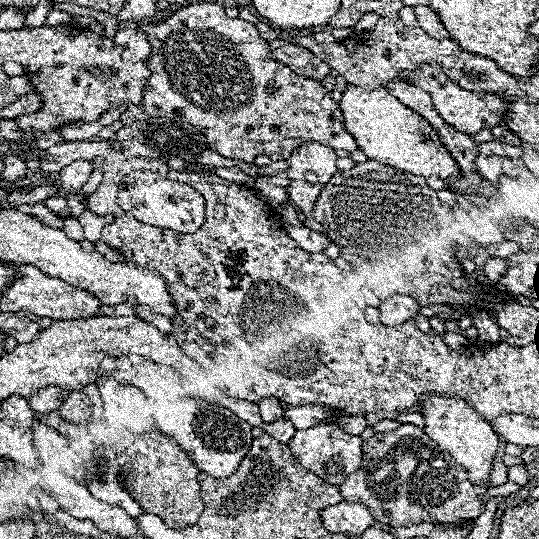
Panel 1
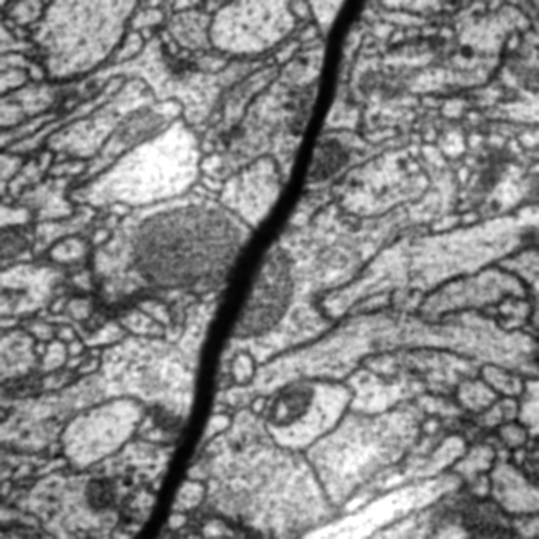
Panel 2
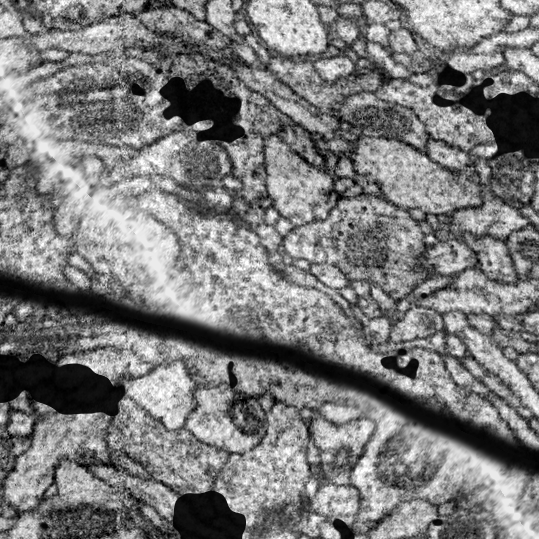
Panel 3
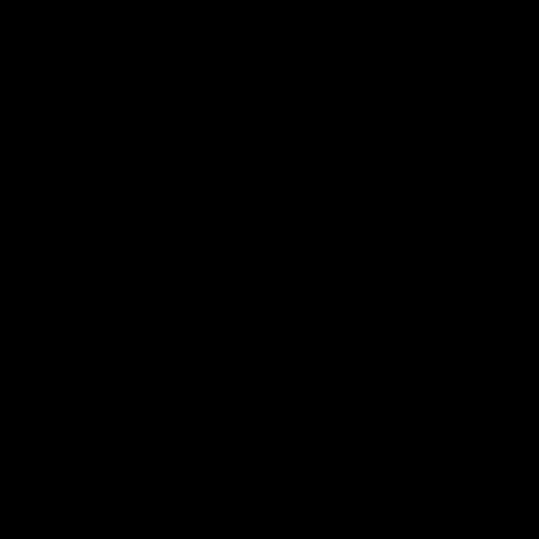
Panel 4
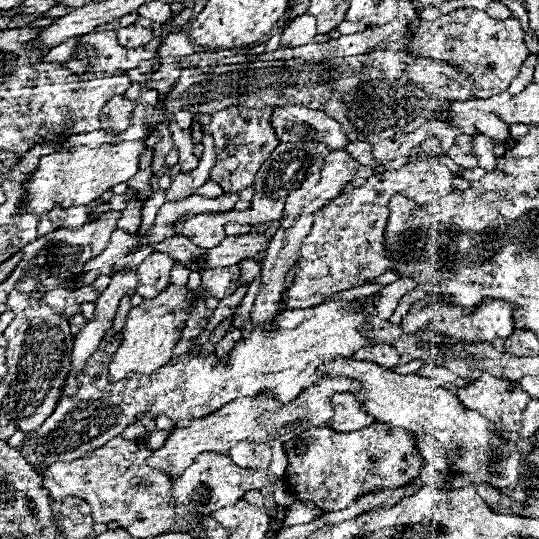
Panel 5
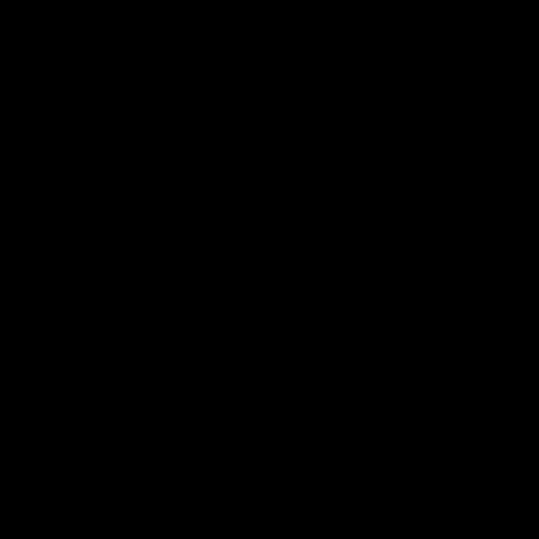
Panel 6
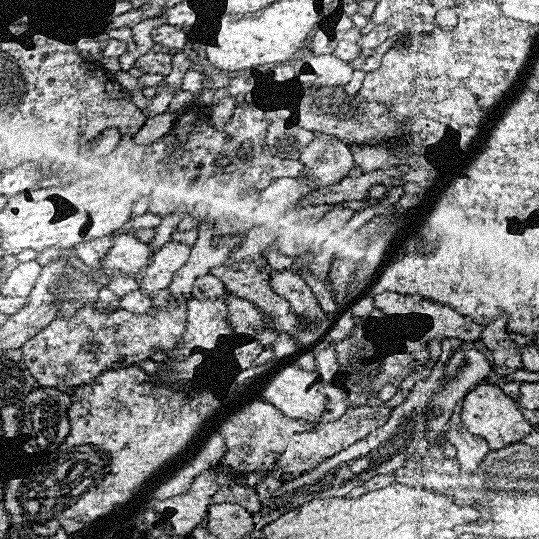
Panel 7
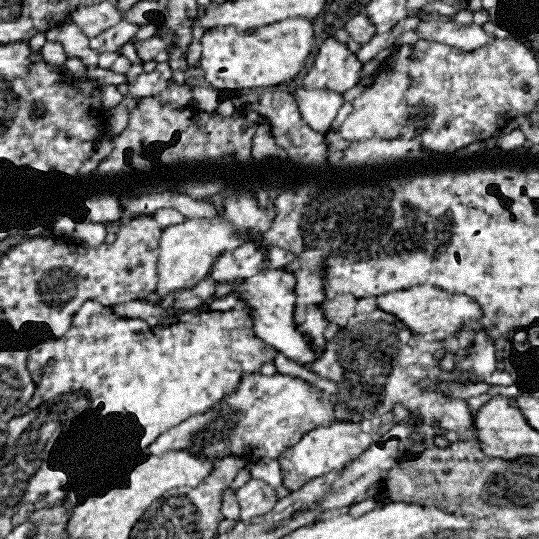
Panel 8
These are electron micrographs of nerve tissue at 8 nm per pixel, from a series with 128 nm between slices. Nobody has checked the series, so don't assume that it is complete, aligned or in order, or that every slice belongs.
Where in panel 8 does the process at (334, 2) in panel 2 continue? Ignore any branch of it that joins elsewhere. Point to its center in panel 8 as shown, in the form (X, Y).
(319, 109)

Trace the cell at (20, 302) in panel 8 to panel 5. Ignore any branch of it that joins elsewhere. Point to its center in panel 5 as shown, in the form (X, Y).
(65, 303)

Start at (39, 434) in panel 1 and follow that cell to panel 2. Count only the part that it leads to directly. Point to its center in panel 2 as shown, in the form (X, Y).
(478, 532)

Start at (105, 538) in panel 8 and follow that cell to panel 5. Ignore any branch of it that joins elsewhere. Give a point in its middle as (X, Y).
(252, 419)

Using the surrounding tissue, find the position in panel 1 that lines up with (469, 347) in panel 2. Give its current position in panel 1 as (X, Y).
(73, 364)

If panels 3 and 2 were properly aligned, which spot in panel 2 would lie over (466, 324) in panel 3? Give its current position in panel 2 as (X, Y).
(84, 317)

